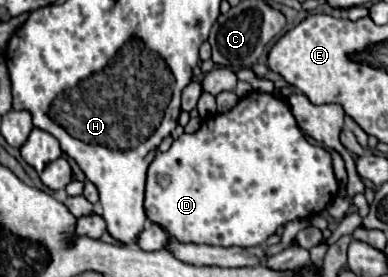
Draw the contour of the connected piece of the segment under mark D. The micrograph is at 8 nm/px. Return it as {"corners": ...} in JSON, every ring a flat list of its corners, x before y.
{"corners":[[252,91,248,93,246,97,242,97,238,101,236,107,232,107,230,111,226,113,218,113,214,117,210,117,208,121,202,123,202,127,194,133,184,133,180,135,172,147,166,151,166,153,156,153,154,161,150,163,148,167,148,179,146,179,146,201,144,201,144,207,146,207,146,215,150,221,162,225,176,241,180,243,196,243,196,245,218,245,218,247,254,247,254,245,262,245,266,243,266,239,276,233,276,229,288,221,294,221,294,219,308,219,312,215,316,215,318,211,326,209,326,205,336,197,338,193,338,181,334,177,334,171,332,171,332,159,330,159,330,153,324,151,320,145,312,143,306,139,306,135,300,131,294,115,290,113,288,105,270,95,270,93,262,93,262,91]]}

